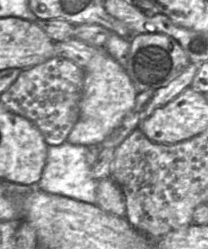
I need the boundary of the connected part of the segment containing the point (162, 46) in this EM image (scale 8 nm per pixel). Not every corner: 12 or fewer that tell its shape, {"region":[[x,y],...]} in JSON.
{"region":[[136,33],[126,71],[138,93],[190,63],[166,34]]}

